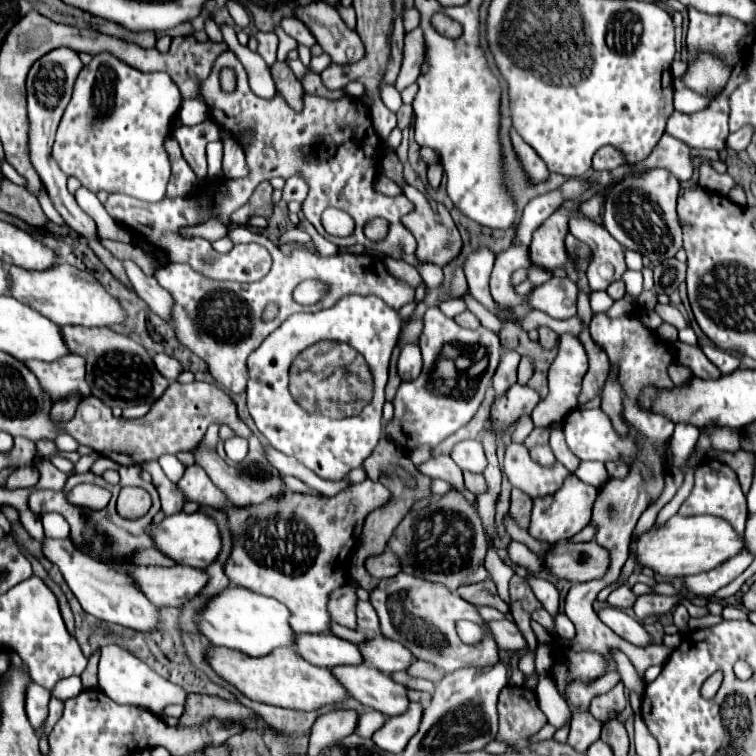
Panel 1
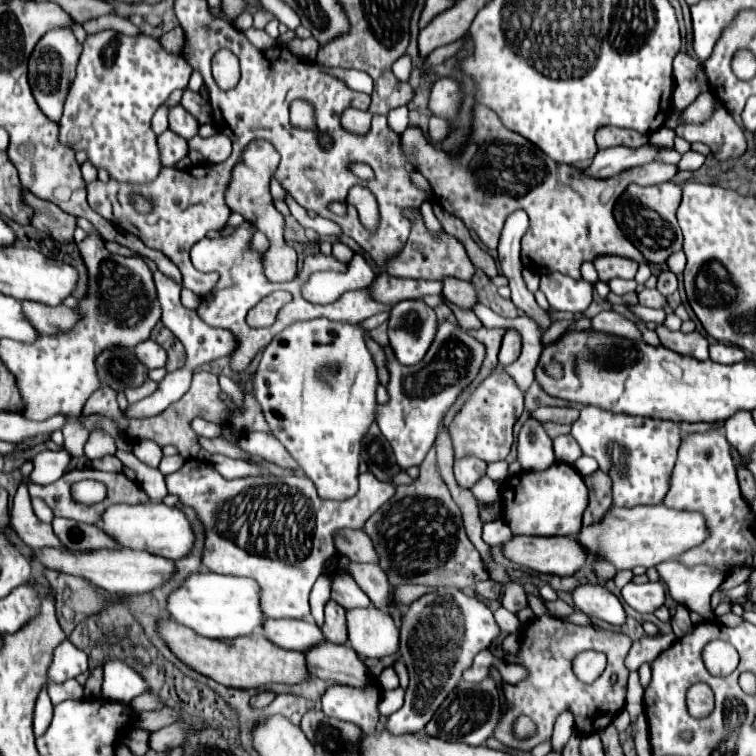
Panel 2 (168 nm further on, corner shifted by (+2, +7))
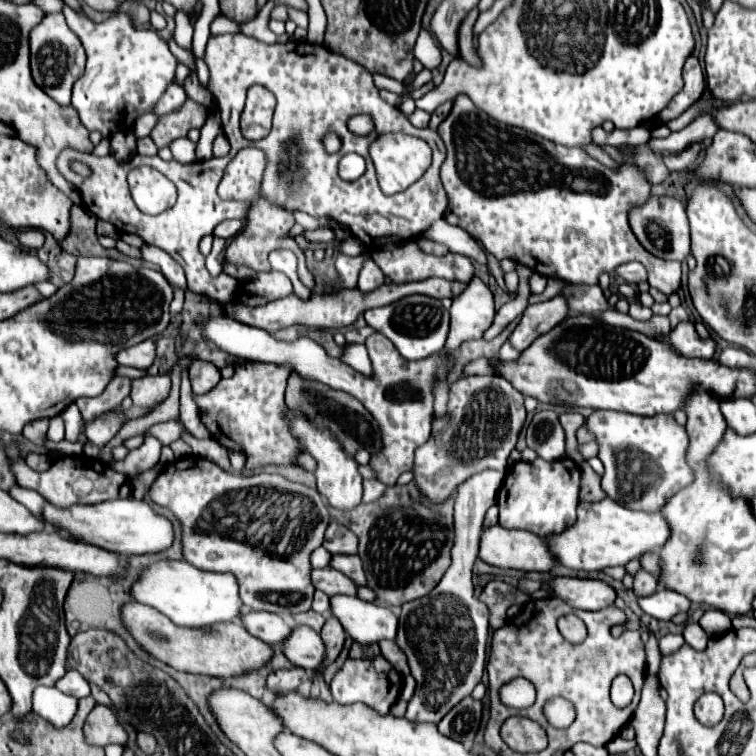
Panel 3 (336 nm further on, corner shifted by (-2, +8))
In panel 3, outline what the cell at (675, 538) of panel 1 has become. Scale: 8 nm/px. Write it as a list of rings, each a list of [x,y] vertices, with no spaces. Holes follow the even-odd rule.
[[[604,498],[594,504],[580,502],[576,524],[566,528],[564,534],[552,534],[548,544],[558,558],[558,564],[592,572],[610,566],[626,566],[630,560],[642,558],[646,552],[660,550],[666,544],[666,538],[670,538],[670,524],[662,512],[634,512],[612,498]]]

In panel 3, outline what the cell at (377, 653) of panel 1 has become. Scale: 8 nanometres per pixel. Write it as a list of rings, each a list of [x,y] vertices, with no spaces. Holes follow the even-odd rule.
[[[332,596],[332,614],[342,622],[346,634],[362,644],[378,644],[380,640],[394,640],[398,618],[390,608],[374,602],[360,600],[356,596]]]

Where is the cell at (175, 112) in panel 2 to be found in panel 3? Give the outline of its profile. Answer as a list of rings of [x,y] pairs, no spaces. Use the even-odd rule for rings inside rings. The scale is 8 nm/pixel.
[[[172,84],[168,86],[168,90],[164,92],[164,96],[160,98],[160,102],[154,106],[154,114],[170,114],[172,110],[178,110],[184,102],[186,102],[186,92],[182,86],[178,84]]]

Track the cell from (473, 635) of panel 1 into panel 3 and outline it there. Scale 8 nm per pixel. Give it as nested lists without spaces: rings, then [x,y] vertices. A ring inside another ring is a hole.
[[[482,470],[474,476],[470,476],[466,482],[462,482],[456,488],[454,494],[454,532],[456,532],[456,542],[452,548],[452,566],[446,570],[438,586],[422,598],[416,598],[412,602],[406,602],[400,612],[400,626],[398,626],[398,636],[396,644],[400,650],[408,656],[408,664],[412,670],[412,676],[416,680],[416,690],[412,700],[408,702],[406,718],[410,722],[432,722],[438,724],[442,716],[456,706],[464,696],[468,696],[474,686],[480,682],[482,672],[484,672],[484,662],[486,662],[486,642],[488,642],[488,608],[484,602],[480,602],[474,596],[474,584],[472,584],[472,564],[478,556],[478,538],[482,536],[482,520],[486,510],[496,502],[498,488],[502,486],[504,472],[496,470]]]

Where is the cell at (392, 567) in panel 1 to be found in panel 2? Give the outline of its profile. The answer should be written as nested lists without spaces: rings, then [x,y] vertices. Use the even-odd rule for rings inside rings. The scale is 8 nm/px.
[[[340,529],[334,533],[334,545],[338,555],[356,563],[378,563],[374,547],[362,529]]]

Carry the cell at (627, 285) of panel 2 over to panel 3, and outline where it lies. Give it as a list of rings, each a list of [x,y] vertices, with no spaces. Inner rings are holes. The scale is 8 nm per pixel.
[[[680,322],[670,334],[668,334],[670,344],[674,350],[678,350],[684,356],[690,358],[704,358],[710,360],[716,352],[716,342],[712,338],[700,338],[694,330],[692,322]]]

